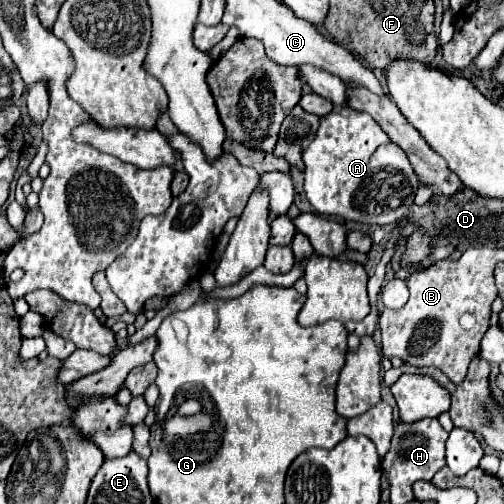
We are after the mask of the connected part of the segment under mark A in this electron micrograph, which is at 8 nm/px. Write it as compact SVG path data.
M340 108L340 112L330 112L322 118L316 138L304 152L304 164L304 190L314 210L362 224L394 224L408 214L410 206L414 204L414 194L420 186L416 172L406 160L406 152L402 152L402 148L398 148L398 144L394 144L386 132L382 132L372 116L352 108Z

